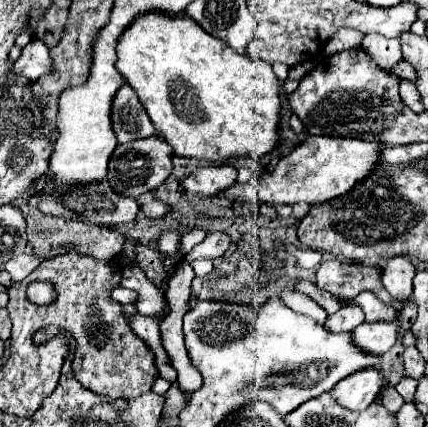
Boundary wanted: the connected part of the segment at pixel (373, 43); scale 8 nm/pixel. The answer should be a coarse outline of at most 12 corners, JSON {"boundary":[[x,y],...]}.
{"boundary":[[365,35],[361,45],[385,71],[403,61],[399,39]]}

